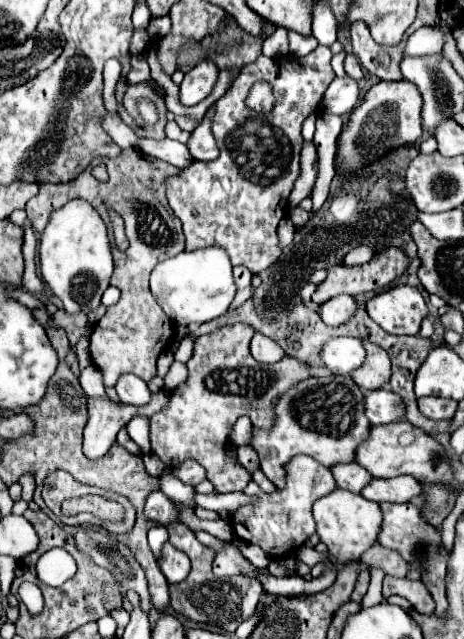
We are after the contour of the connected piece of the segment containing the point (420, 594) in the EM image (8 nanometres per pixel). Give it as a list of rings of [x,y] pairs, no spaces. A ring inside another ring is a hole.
[[[384,577],[384,597],[400,595],[406,597],[412,607],[416,607],[422,615],[434,615],[434,601],[430,591],[422,581],[410,581],[410,579],[396,579],[396,577]]]

